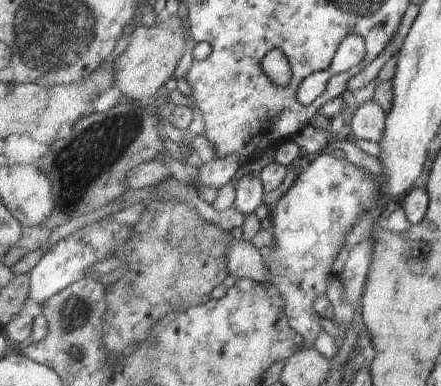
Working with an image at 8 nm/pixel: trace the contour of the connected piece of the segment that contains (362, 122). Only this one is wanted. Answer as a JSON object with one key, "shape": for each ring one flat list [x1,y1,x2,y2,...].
{"shape":[[377,100,365,102,355,114,351,124,356,138,369,142,383,142,387,128,388,114]]}

